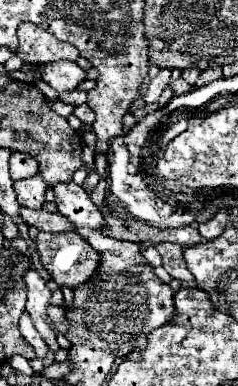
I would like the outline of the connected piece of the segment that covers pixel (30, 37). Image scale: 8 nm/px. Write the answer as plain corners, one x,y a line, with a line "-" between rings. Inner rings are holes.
23,22
17,30
19,50
17,56
25,64
49,64
59,60
77,62
79,50
73,44
57,40
47,30
41,30
29,22

